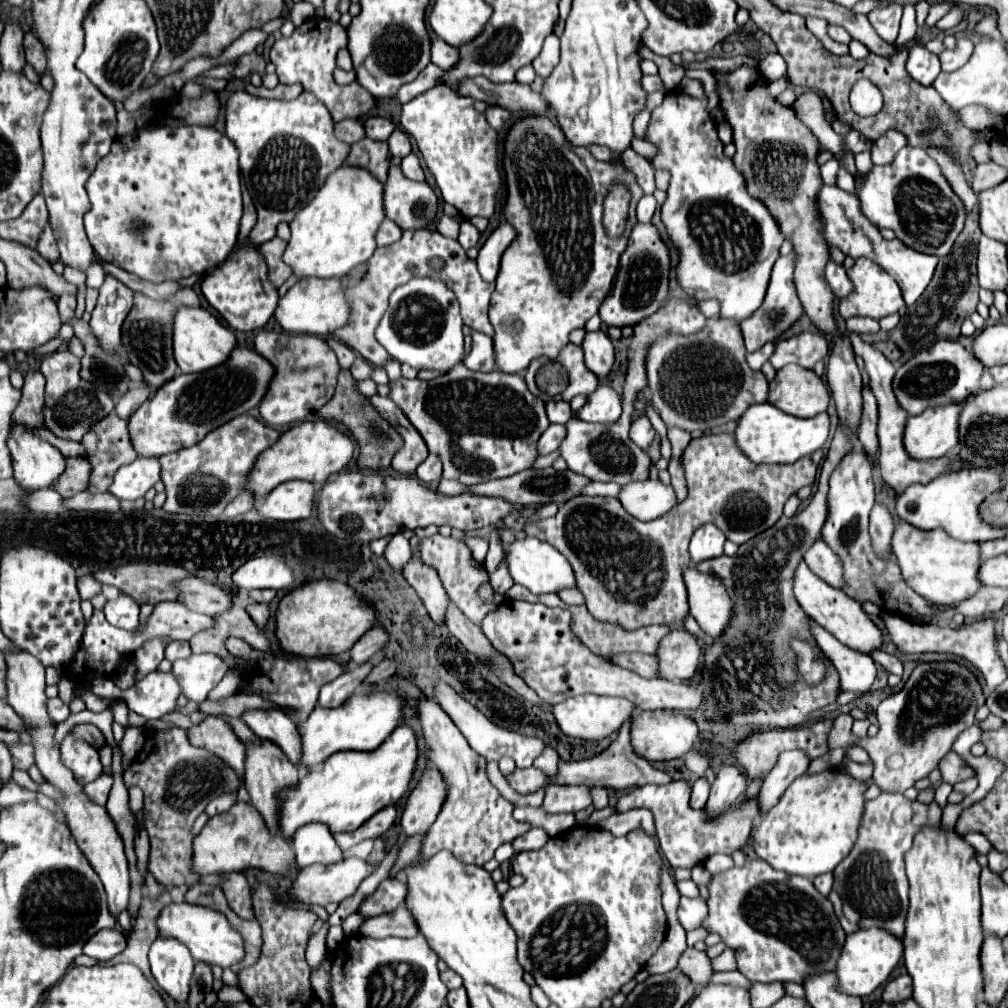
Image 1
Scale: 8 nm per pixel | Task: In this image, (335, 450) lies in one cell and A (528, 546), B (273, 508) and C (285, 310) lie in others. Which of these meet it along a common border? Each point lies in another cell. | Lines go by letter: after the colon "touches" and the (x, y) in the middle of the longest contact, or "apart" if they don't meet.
A: apart
B: touches (289, 480)
C: apart

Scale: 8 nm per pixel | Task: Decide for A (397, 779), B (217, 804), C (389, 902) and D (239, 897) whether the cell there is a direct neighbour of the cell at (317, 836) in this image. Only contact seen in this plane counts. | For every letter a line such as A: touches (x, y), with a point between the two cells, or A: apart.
A: touches (313, 822)
B: apart
C: apart
D: apart

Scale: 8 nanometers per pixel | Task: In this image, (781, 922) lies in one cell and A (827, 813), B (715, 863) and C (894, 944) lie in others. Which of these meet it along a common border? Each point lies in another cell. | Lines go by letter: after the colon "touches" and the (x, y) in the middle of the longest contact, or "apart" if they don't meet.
A: touches (782, 870)
B: touches (723, 871)
C: touches (841, 953)

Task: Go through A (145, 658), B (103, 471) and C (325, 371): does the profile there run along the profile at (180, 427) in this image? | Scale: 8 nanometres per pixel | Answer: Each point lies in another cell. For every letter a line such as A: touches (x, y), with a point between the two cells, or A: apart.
A: apart
B: touches (130, 440)
C: touches (271, 366)

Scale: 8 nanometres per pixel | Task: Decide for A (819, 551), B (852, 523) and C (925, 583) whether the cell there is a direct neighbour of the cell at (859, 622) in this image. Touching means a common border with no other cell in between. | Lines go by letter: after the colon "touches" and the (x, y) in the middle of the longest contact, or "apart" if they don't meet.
A: touches (819, 576)
B: touches (850, 596)
C: apart

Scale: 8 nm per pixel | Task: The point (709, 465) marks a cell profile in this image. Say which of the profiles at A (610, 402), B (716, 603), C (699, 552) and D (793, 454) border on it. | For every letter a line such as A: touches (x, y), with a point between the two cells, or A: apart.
A: apart
B: touches (685, 587)
C: touches (698, 528)
D: touches (762, 463)

